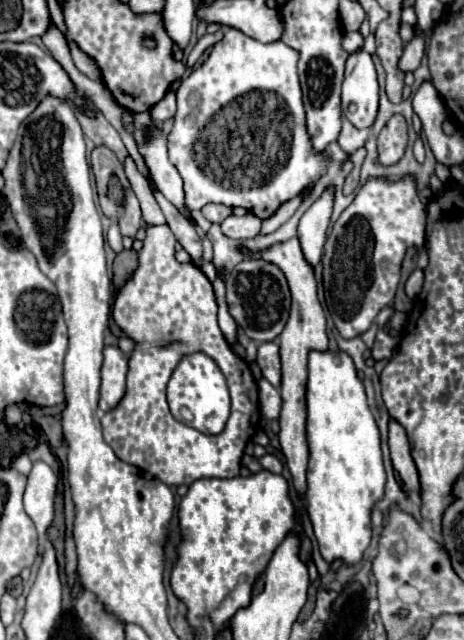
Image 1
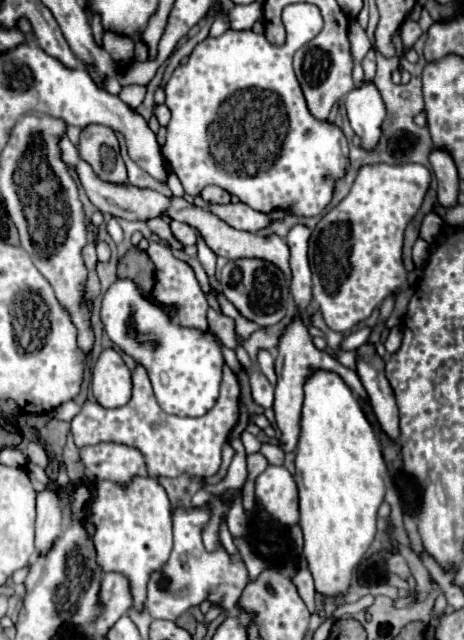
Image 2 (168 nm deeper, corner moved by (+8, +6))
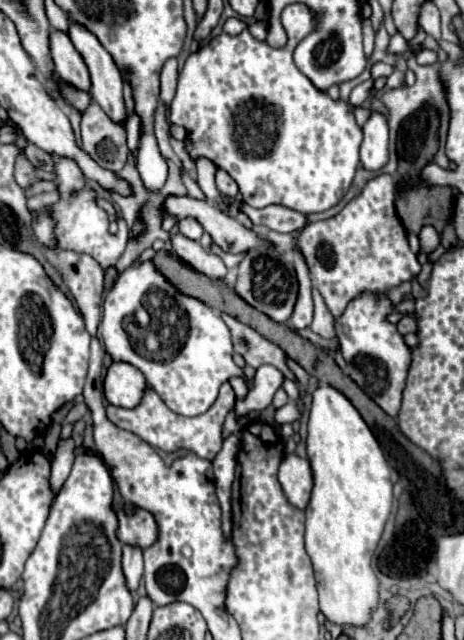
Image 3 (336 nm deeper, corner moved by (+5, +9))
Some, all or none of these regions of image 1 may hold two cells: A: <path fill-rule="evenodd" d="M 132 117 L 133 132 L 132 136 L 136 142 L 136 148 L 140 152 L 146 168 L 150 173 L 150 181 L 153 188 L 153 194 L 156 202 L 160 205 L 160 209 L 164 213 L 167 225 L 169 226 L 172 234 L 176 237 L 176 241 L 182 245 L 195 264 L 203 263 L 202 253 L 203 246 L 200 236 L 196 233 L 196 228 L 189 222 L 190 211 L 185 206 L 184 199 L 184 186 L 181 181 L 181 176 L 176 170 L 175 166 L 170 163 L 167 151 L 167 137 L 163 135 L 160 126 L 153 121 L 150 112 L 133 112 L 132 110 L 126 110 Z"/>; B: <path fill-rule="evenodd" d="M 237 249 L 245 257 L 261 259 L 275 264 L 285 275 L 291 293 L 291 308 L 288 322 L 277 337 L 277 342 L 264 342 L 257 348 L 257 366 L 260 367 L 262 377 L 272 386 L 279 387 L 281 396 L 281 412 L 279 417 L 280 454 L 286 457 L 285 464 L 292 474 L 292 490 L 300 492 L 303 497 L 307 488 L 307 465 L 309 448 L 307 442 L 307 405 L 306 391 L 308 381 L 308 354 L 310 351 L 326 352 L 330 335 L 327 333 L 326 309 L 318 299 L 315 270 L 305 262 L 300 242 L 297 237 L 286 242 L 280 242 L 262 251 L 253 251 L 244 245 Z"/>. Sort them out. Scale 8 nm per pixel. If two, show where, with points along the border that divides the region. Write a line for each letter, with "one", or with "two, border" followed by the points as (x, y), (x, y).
A: two, border (154, 188), (171, 203), (188, 219)
B: two, border (277, 341), (280, 358), (279, 386)

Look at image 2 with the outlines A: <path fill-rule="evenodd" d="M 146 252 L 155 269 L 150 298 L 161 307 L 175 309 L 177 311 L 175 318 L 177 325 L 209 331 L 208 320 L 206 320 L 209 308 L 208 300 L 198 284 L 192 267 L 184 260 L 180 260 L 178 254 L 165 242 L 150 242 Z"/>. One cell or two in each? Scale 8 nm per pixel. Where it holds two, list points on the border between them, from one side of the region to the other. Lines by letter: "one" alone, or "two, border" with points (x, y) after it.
A: one

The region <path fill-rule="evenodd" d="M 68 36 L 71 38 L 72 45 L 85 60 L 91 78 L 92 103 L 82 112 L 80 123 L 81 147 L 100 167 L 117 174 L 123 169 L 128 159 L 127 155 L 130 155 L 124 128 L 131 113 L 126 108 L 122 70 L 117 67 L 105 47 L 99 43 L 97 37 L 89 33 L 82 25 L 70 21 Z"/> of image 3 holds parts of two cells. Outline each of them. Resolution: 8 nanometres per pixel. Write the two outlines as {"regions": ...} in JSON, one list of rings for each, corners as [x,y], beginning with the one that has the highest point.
{"regions":[[[[70,21],[68,36],[71,38],[72,45],[79,51],[83,60],[85,60],[85,64],[89,68],[92,102],[98,103],[111,121],[122,125],[123,128],[125,128],[125,124],[131,113],[128,112],[128,108],[126,108],[122,70],[117,67],[111,55],[105,50],[105,47],[99,43],[97,37],[89,33],[82,25],[77,25],[74,21]]],[[[92,102],[81,116],[81,147],[100,167],[117,174],[128,159],[130,151],[126,131]]]]}

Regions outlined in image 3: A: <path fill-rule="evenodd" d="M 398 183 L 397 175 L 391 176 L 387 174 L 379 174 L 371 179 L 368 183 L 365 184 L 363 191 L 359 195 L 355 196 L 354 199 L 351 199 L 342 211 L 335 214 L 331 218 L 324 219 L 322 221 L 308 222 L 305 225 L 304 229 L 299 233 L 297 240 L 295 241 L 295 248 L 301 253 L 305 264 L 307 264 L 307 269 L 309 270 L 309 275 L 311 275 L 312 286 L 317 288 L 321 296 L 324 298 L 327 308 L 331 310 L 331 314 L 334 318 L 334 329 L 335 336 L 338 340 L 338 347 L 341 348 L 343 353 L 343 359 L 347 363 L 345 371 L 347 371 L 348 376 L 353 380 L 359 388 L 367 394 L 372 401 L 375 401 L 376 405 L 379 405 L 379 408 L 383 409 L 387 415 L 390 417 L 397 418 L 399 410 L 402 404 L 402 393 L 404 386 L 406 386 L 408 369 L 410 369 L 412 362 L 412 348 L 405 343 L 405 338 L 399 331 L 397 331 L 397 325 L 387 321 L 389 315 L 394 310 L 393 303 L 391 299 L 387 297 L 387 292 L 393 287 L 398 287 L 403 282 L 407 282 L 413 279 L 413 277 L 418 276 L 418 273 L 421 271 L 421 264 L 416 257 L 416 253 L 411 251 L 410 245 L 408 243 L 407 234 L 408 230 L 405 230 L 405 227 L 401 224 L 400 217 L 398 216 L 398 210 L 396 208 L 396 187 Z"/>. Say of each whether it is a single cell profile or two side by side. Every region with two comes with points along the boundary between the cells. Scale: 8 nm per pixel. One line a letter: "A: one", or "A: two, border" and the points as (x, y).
A: two, border (386, 294), (380, 291), (363, 291), (355, 296), (337, 316), (333, 317)

